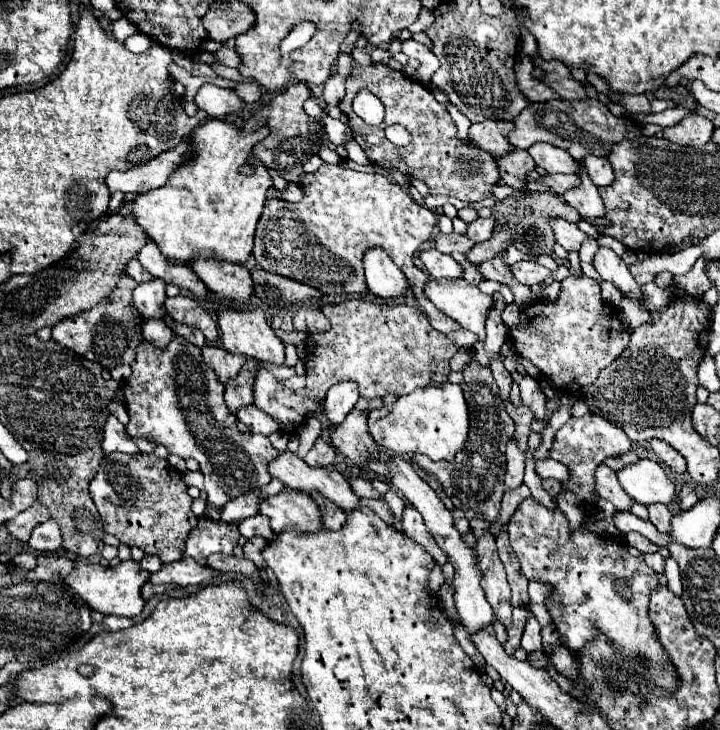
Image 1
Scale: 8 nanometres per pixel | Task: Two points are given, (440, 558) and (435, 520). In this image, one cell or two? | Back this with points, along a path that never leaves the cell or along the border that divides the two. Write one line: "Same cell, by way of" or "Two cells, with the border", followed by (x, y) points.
Two cells, with the border (407, 504), (412, 505), (420, 513), (429, 536), (433, 538), (433, 542), (436, 542), (437, 546), (446, 554), (447, 562)

